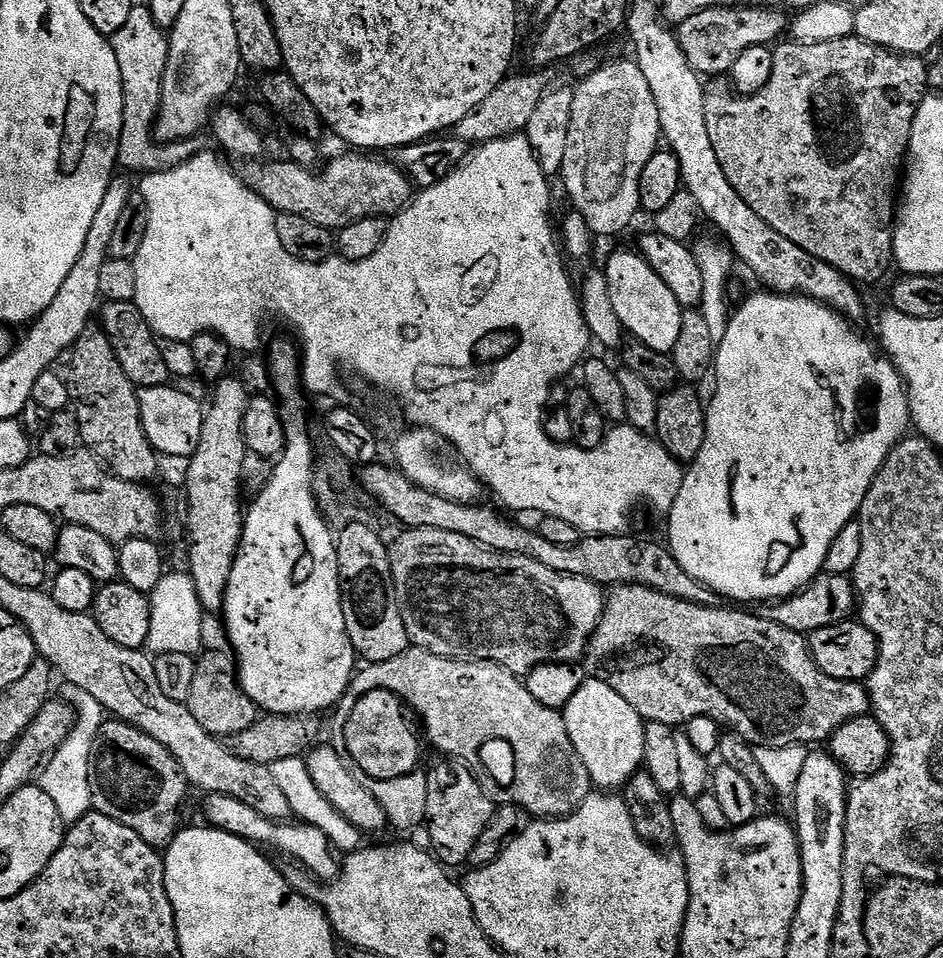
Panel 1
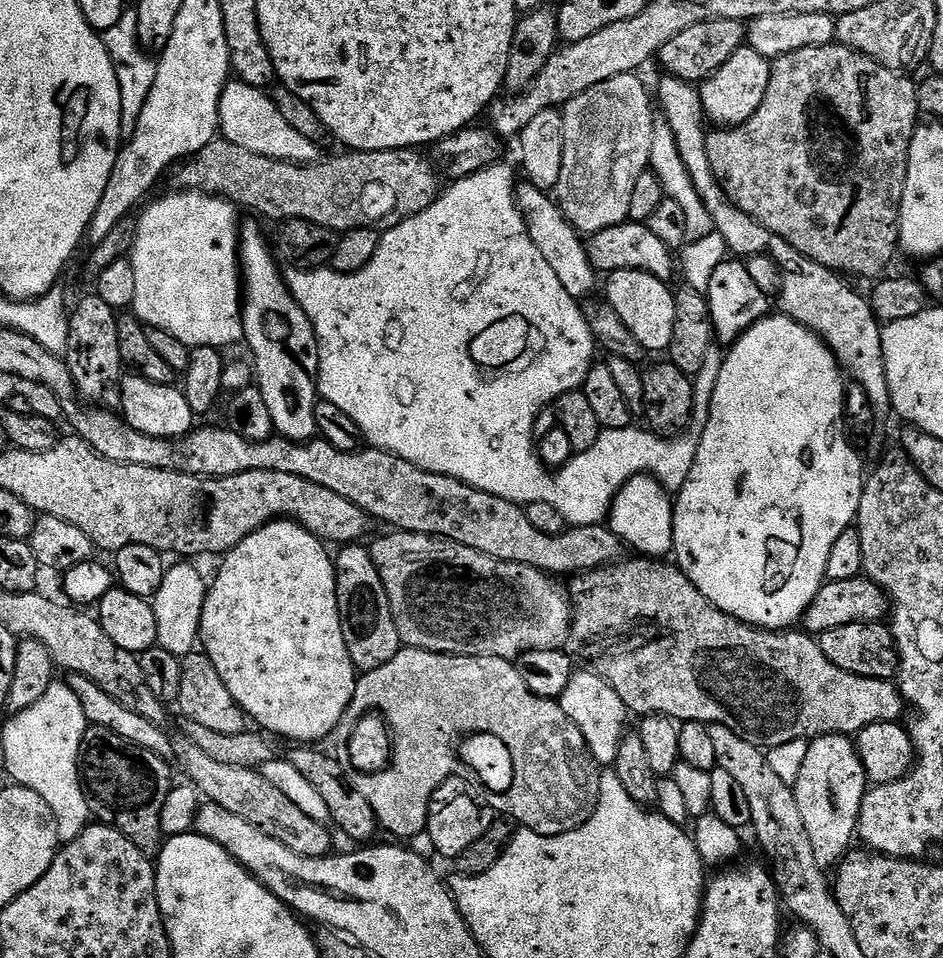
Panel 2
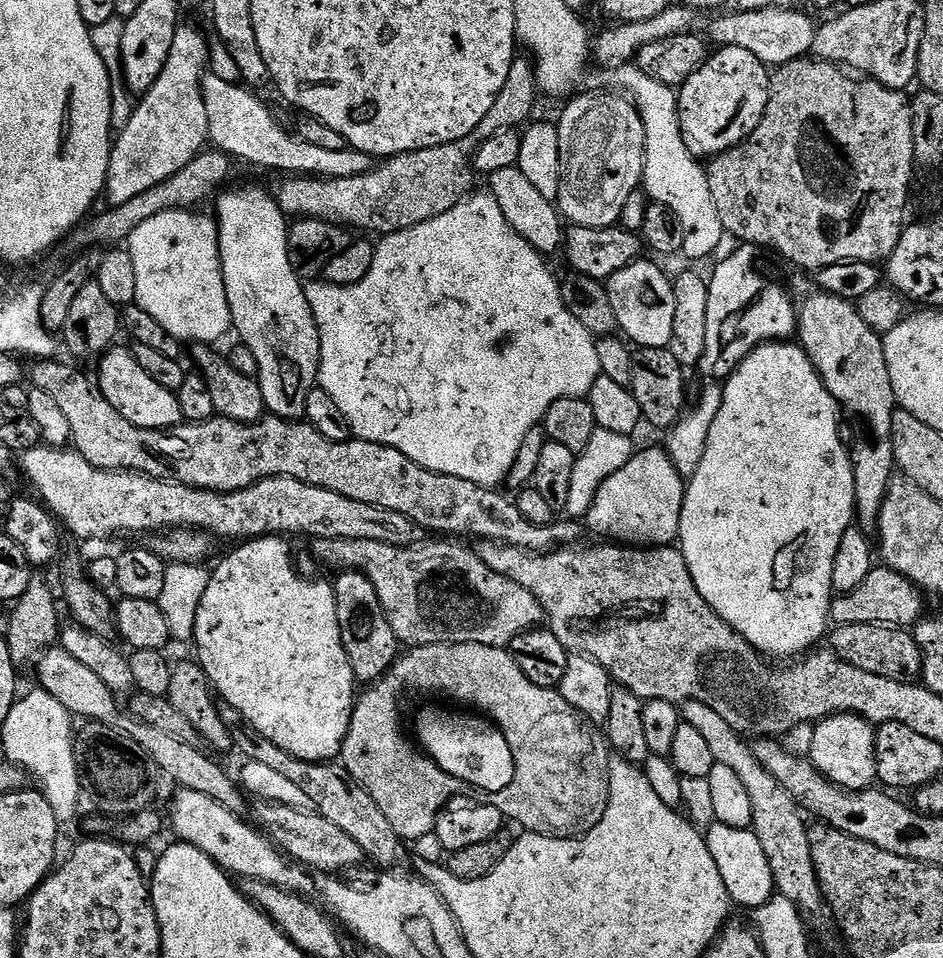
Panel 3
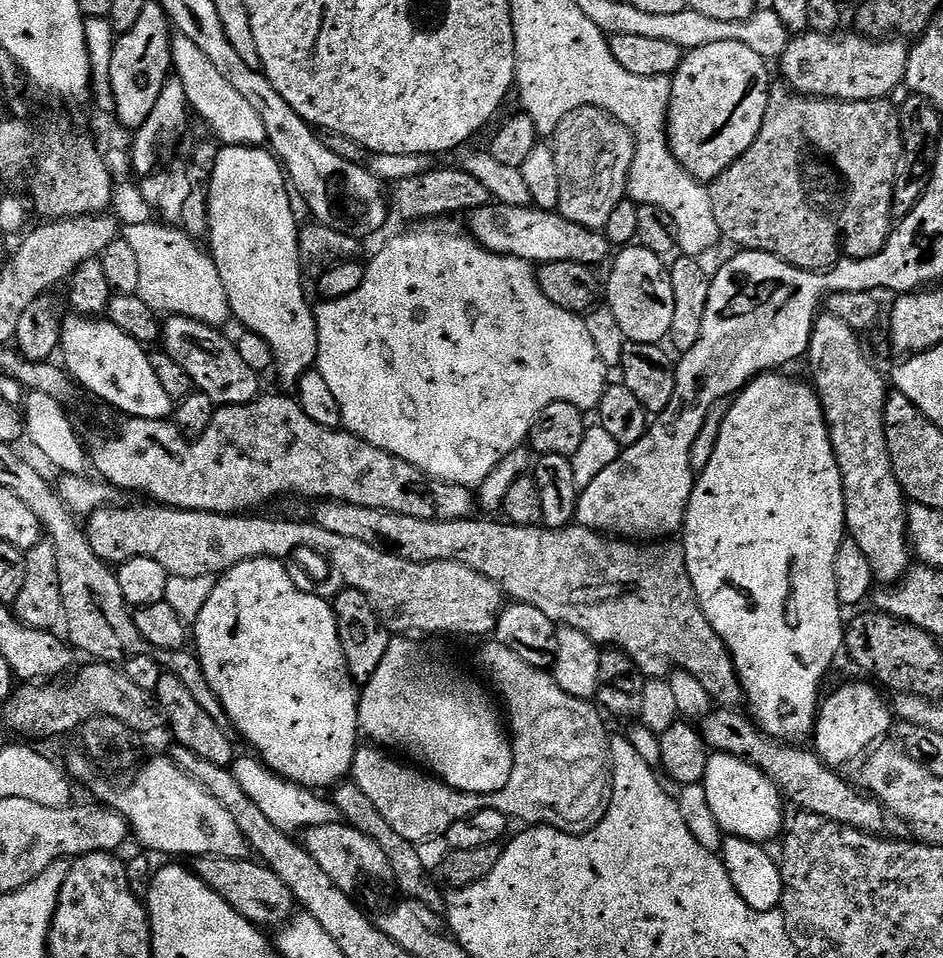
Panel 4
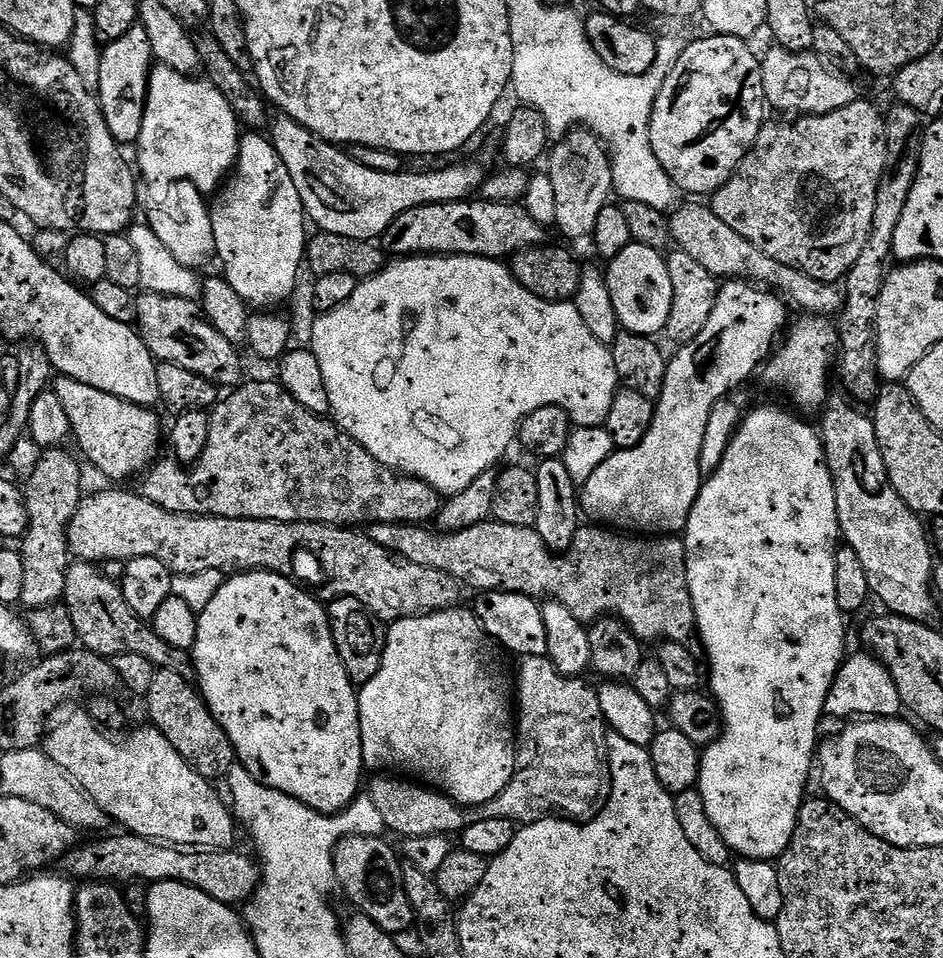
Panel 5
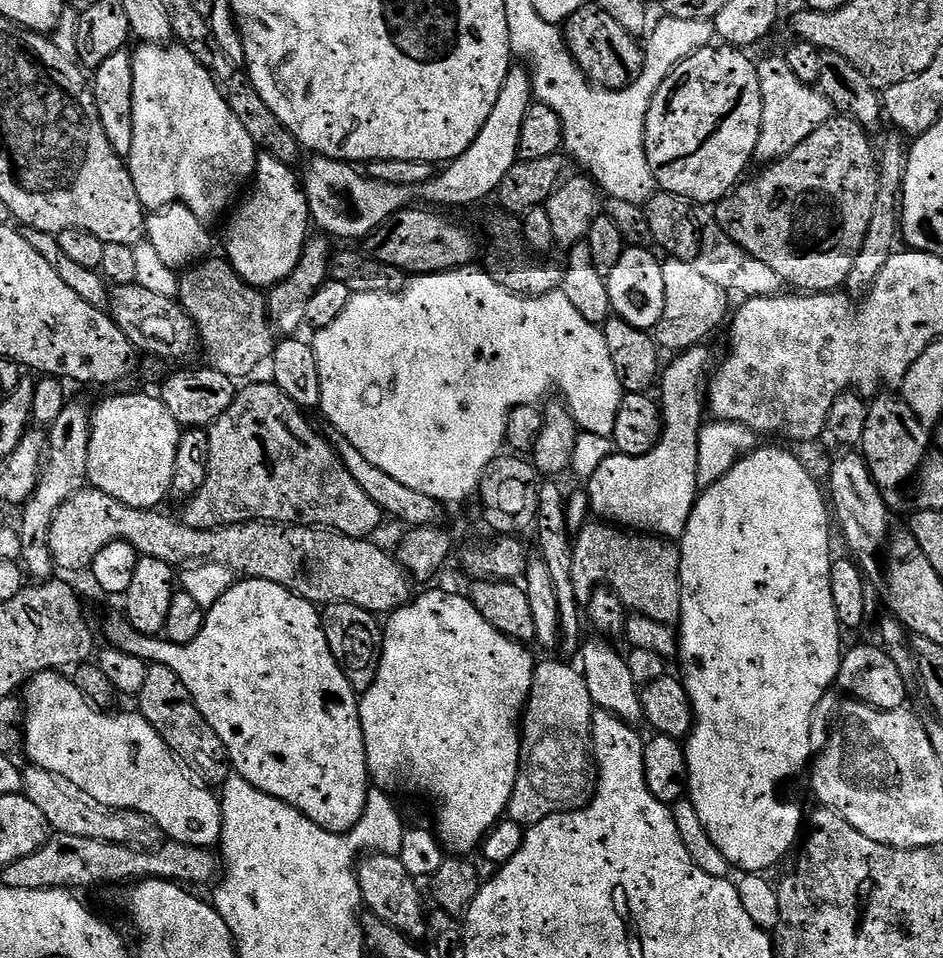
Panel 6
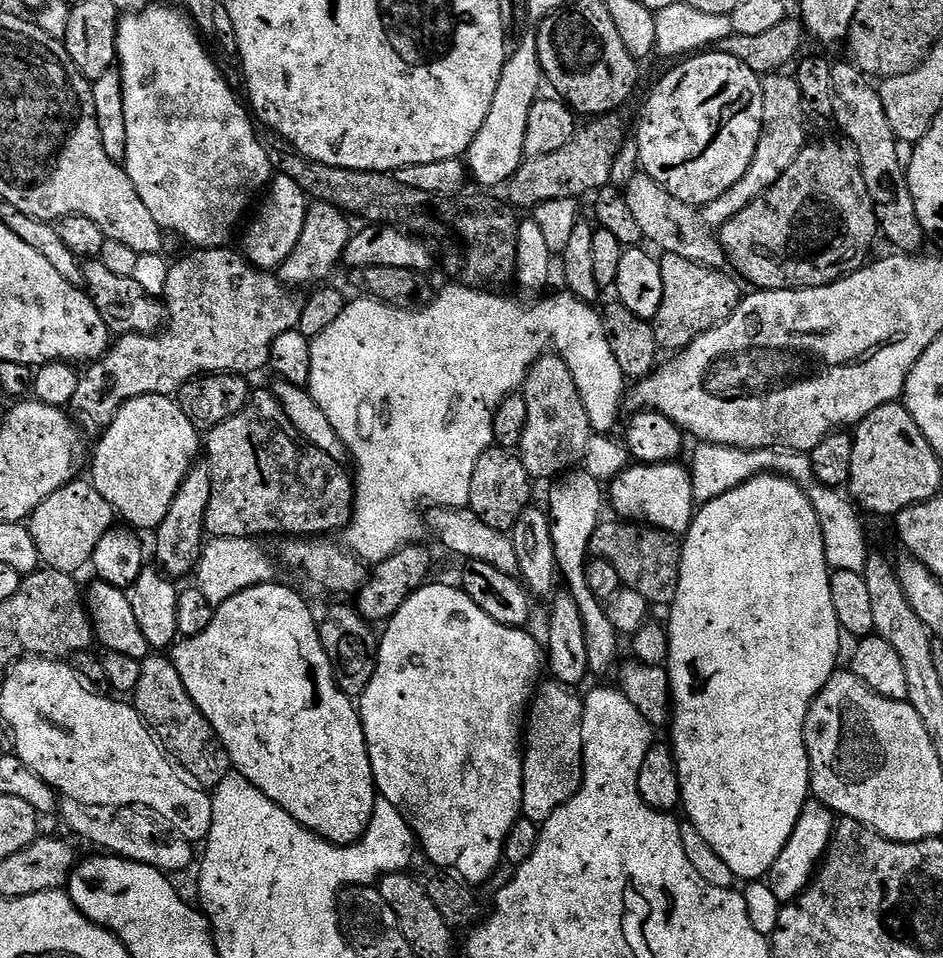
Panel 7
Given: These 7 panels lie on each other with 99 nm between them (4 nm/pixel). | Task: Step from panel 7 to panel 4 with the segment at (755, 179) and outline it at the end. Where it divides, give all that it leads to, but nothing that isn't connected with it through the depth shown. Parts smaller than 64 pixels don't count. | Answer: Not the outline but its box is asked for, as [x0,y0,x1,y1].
[778,30,909,102]

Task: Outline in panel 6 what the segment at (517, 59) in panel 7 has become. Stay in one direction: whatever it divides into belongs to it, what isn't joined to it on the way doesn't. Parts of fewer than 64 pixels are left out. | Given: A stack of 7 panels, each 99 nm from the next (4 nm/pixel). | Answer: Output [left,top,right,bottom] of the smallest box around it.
[302,65,533,240]

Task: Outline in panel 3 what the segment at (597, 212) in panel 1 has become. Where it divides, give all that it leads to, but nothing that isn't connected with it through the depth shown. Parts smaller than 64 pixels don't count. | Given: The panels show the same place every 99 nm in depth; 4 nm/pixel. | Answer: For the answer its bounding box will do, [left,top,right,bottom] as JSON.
[556,90,644,228]

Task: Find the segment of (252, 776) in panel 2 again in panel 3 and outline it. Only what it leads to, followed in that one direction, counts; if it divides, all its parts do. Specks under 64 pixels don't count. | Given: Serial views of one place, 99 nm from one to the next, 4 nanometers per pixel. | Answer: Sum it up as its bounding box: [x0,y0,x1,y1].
[255,802,366,874]

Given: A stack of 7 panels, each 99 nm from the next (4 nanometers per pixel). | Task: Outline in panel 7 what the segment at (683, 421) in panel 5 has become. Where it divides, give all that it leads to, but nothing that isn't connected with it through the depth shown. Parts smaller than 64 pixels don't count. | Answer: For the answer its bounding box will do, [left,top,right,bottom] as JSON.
[606,463,694,534]

